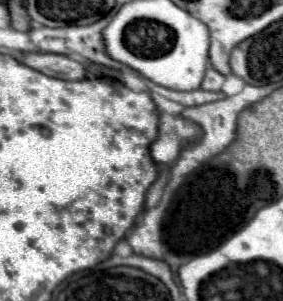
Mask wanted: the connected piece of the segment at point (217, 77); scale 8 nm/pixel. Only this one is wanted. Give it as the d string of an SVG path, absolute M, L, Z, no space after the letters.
M209 68L209 70L205 72L205 78L203 78L201 88L203 88L203 90L211 90L211 92L219 92L221 86L223 86L223 82L225 82L225 76L219 74L217 70Z

